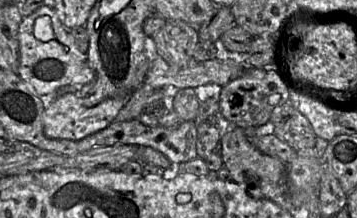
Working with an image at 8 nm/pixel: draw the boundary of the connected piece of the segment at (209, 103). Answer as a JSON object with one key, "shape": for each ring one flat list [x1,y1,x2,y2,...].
{"shape":[[214,83,194,88,199,100,199,109,195,118,197,127,197,157,205,160,220,149,220,140,224,132,232,127,223,117,219,106,219,94,222,86]]}

